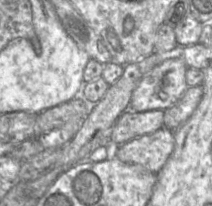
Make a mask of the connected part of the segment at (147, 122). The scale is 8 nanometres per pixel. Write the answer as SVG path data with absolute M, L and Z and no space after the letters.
M164 110L125 111L112 127L111 141L122 145L164 127Z

